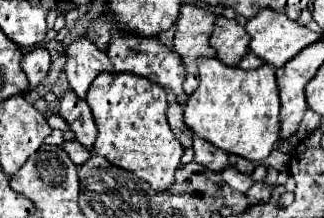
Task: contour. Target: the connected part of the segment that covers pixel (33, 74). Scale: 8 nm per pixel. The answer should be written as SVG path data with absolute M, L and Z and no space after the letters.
M35 47L35 49L31 49L29 53L23 55L21 67L23 67L23 71L29 79L29 89L27 91L33 91L47 77L49 63L51 63L51 55L43 47Z

